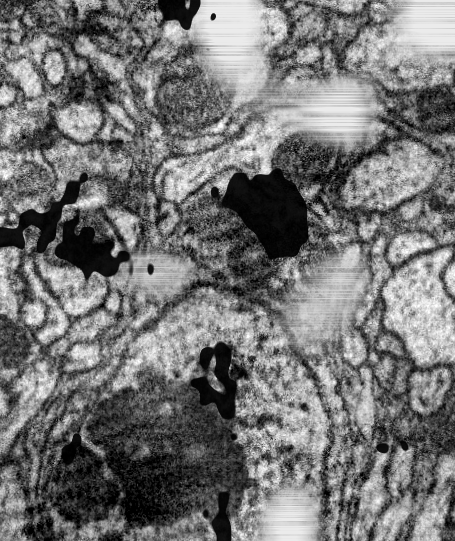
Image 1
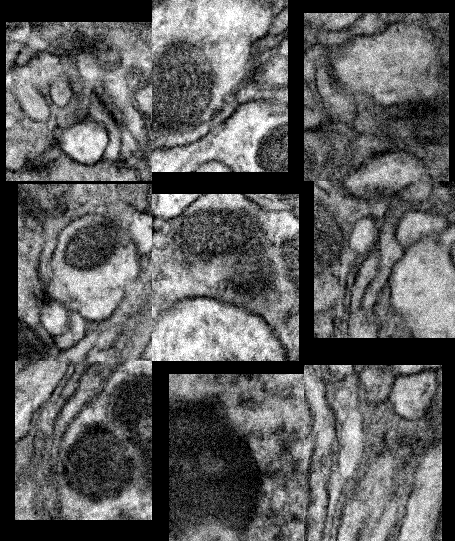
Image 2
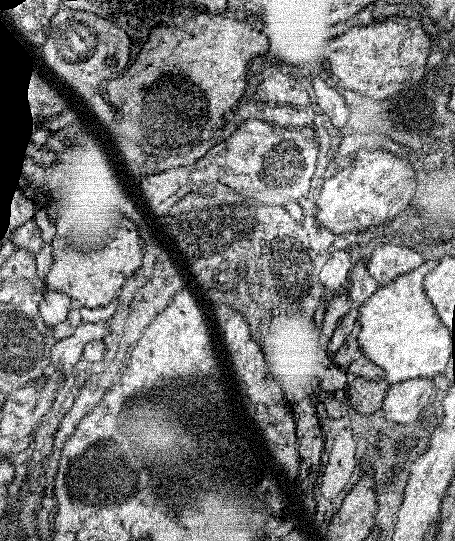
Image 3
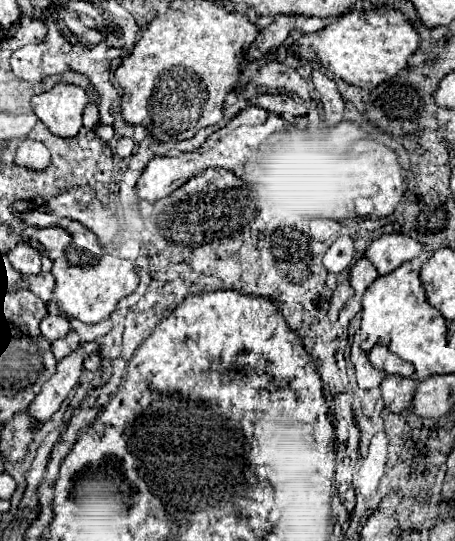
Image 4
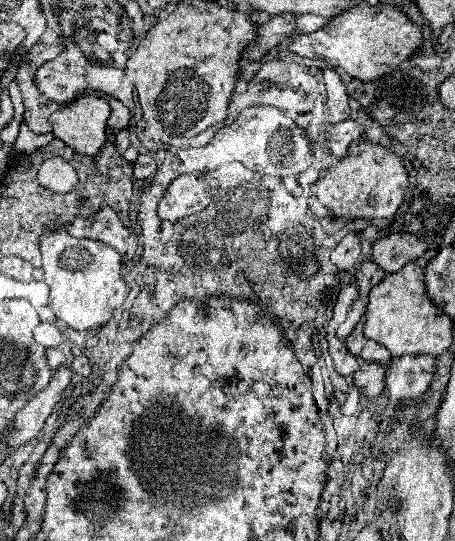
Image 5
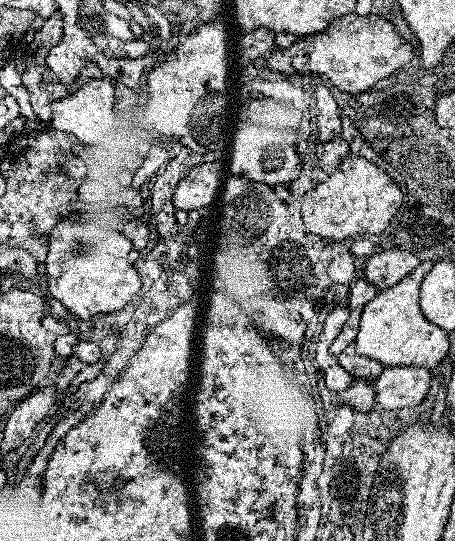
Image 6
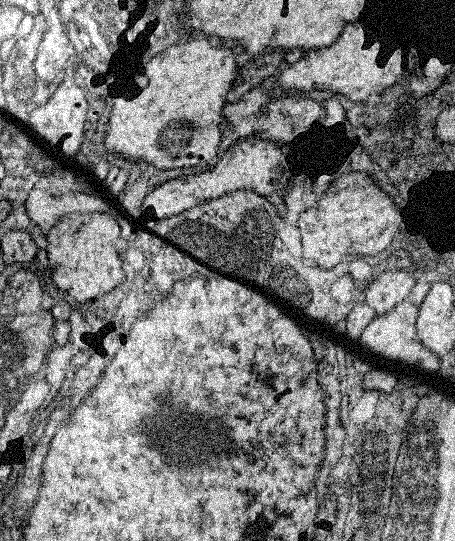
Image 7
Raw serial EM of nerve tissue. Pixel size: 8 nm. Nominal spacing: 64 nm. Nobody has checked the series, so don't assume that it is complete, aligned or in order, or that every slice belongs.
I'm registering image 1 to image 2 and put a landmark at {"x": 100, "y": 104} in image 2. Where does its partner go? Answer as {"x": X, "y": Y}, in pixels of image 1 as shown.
{"x": 94, "y": 82}

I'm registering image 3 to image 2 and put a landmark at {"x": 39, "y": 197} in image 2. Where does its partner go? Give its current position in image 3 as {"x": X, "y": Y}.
{"x": 42, "y": 181}

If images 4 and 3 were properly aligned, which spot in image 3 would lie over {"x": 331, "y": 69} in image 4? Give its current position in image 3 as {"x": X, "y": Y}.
{"x": 335, "y": 82}

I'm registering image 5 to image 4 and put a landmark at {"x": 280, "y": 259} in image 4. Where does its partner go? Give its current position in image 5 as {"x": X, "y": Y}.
{"x": 287, "y": 253}

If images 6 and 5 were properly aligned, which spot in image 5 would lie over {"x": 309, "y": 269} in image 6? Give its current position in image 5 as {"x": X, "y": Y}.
{"x": 315, "y": 257}

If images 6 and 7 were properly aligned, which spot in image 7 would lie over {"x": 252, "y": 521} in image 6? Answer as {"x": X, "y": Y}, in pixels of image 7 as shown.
{"x": 276, "y": 508}

